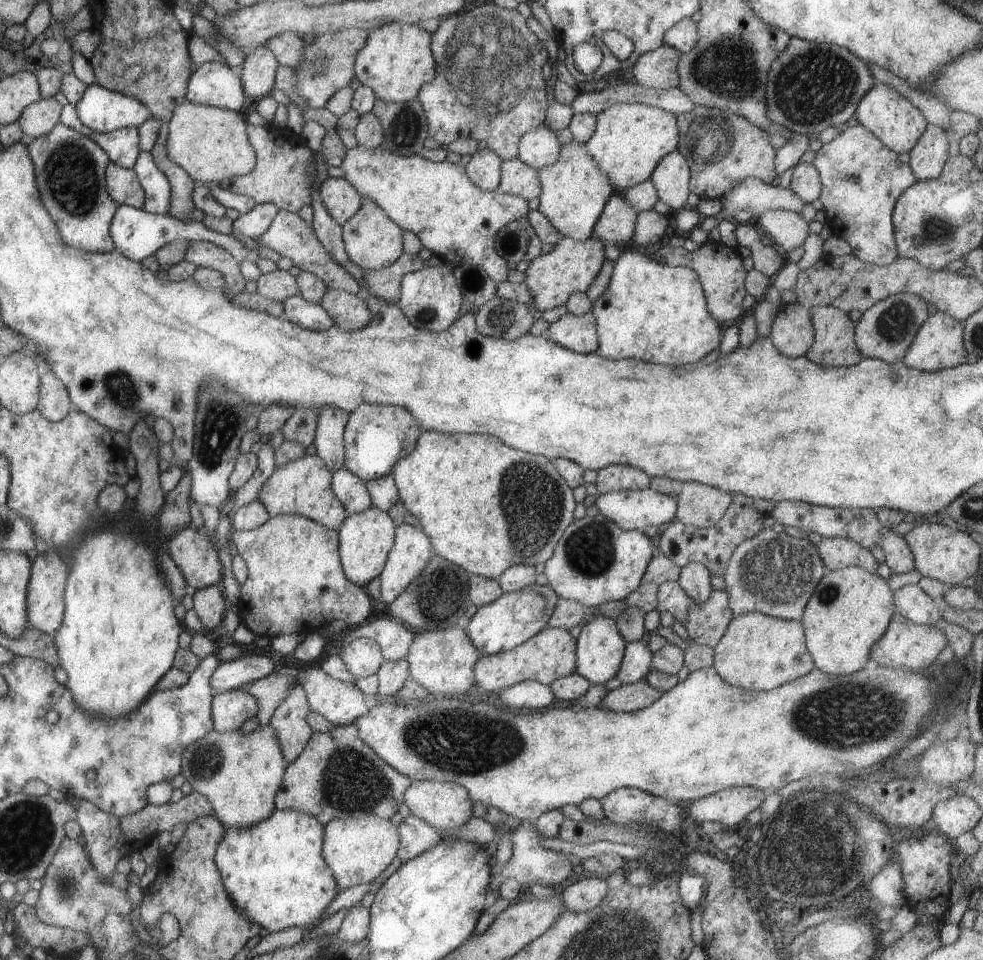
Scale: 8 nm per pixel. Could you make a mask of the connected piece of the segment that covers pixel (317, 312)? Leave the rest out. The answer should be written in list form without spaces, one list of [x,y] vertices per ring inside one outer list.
[[[300,294],[293,295],[281,302],[285,320],[308,331],[323,331],[334,325],[331,317],[319,305],[307,302]]]

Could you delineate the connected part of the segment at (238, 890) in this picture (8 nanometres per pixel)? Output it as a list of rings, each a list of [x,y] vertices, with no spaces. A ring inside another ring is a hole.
[[[272,810],[272,813],[264,818],[262,821],[256,822],[251,826],[247,827],[227,827],[223,831],[221,840],[217,843],[214,852],[214,863],[221,875],[225,892],[228,894],[228,898],[232,901],[235,909],[240,912],[249,921],[256,922],[263,932],[272,933],[275,931],[285,930],[292,926],[298,926],[299,928],[309,927],[310,930],[322,920],[322,914],[324,913],[325,907],[332,901],[332,898],[339,892],[336,887],[335,879],[329,870],[329,867],[325,864],[322,857],[322,842],[323,842],[323,825],[310,814],[295,810]]]

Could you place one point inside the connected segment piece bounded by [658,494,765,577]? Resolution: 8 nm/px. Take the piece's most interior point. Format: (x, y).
(712, 546)

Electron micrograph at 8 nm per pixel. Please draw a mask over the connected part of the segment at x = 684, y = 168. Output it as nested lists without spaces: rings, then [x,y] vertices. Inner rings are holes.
[[[675,150],[659,160],[648,179],[655,187],[657,198],[669,209],[677,210],[686,206],[690,174],[687,161]]]

